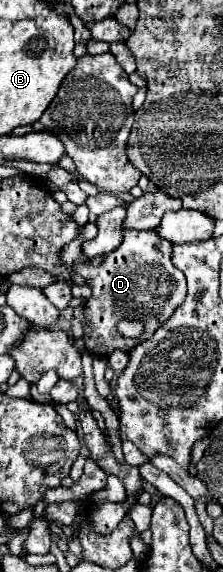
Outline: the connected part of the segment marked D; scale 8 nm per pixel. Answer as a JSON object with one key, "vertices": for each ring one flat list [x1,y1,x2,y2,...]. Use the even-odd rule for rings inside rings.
{"vertices":[[123,231,123,243,101,257,99,265,91,265,87,261,83,263,75,263,73,271,83,275,89,283,89,287,93,289,91,299,85,303,85,319,89,321,85,325,85,347,99,355,99,357,109,357,115,349,125,349,131,351,137,343,145,341,147,337,153,335,153,331,165,323,173,311,183,303,185,293,187,293,187,285,185,285,185,275,171,263,171,243,167,243,167,239,159,239,157,231],[121,317,129,317,129,319,143,319,145,321,145,333,139,339,125,339,117,333,117,321]]}

